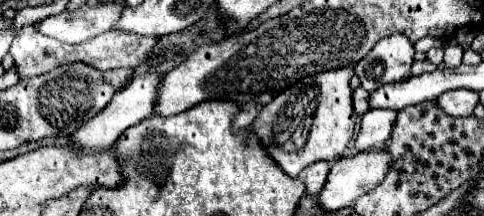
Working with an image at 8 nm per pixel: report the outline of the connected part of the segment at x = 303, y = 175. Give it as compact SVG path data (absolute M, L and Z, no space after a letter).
M315 162L307 168L303 168L303 172L299 172L299 180L307 186L307 194L317 196L323 190L329 170L331 170L329 162Z

